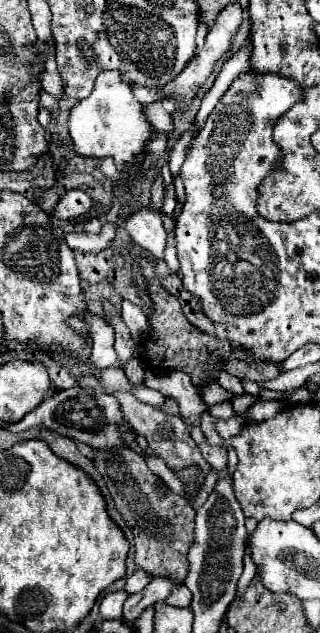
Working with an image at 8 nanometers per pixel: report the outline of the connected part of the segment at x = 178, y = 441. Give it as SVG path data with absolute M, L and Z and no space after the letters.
M118 389L112 393L116 399L118 399L118 405L122 409L122 415L126 417L126 421L134 427L136 433L144 435L150 449L154 451L154 455L158 455L160 459L164 459L164 463L170 467L170 469L184 469L188 465L198 465L202 469L204 475L210 473L210 465L204 461L204 457L200 455L200 449L198 445L194 443L194 439L190 437L184 421L180 417L174 417L174 415L168 415L166 411L160 411L160 409L154 409L146 403L142 403L140 399L136 399L130 391L126 389Z

